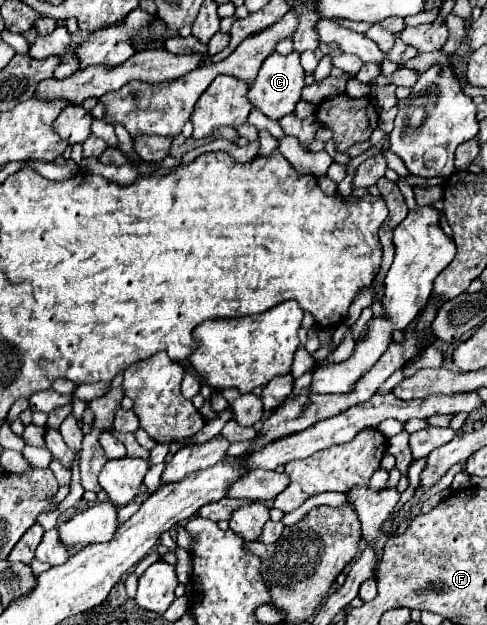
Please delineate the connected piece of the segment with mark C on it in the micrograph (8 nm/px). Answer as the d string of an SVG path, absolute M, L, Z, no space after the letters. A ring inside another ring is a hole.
M273 52L271 56L267 56L267 60L261 64L257 78L253 80L253 84L249 86L247 98L251 100L251 104L261 110L267 118L271 120L279 120L287 114L293 114L295 104L301 100L301 90L303 90L303 78L305 72L299 64L299 54L291 52L287 56L281 56L277 52Z

